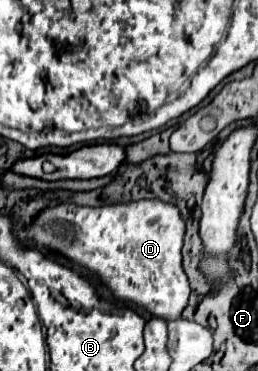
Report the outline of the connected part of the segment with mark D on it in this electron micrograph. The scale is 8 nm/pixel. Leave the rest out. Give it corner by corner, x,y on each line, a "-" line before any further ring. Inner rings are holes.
139,200
103,208
59,204
43,210
27,228
41,252
55,250
77,266
97,274
119,300
143,306
157,318
181,316
189,298
189,282
181,266
185,222
175,206
159,200
-
63,232
63,234
59,234
-
51,236
57,236
51,240

